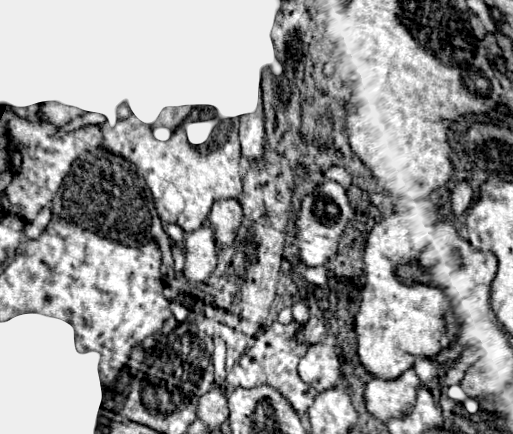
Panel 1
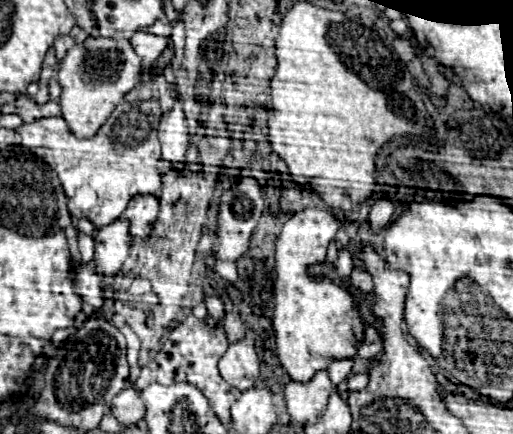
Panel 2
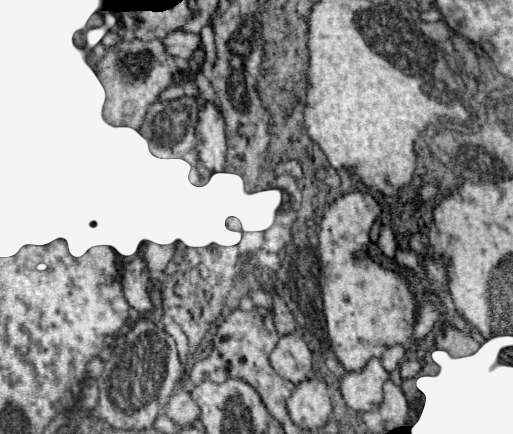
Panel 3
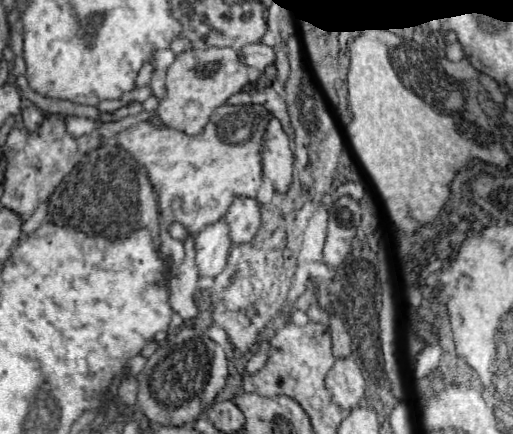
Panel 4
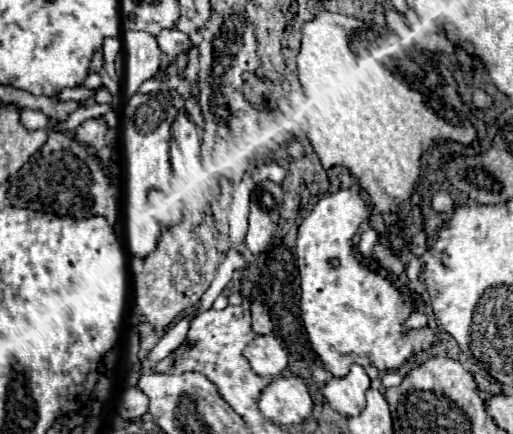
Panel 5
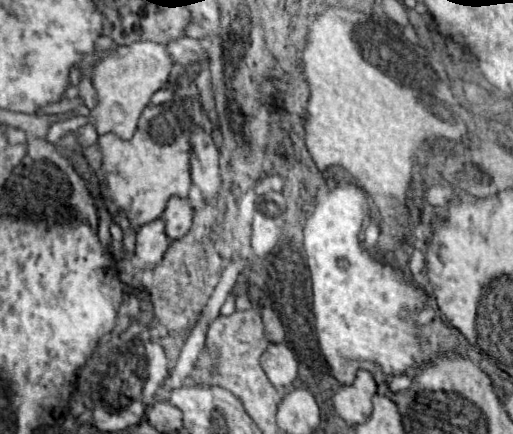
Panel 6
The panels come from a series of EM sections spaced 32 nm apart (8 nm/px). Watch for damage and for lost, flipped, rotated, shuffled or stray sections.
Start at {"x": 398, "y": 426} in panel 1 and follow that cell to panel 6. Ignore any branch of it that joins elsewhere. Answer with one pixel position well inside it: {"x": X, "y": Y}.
{"x": 385, "y": 431}

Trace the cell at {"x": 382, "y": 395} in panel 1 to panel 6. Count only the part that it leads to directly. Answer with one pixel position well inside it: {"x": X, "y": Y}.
{"x": 356, "y": 403}

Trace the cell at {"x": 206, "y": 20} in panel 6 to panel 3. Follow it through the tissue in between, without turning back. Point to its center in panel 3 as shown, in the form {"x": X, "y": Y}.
{"x": 207, "y": 2}

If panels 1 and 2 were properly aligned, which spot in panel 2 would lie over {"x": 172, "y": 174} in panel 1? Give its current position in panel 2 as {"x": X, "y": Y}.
{"x": 86, "y": 172}

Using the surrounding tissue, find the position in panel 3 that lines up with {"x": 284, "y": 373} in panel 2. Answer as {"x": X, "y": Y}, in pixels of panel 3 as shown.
{"x": 336, "y": 361}

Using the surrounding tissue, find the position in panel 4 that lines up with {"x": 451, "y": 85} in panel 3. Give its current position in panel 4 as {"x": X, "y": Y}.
{"x": 483, "y": 125}

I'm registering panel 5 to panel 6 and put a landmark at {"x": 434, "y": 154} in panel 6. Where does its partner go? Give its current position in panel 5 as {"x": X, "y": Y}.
{"x": 444, "y": 160}

